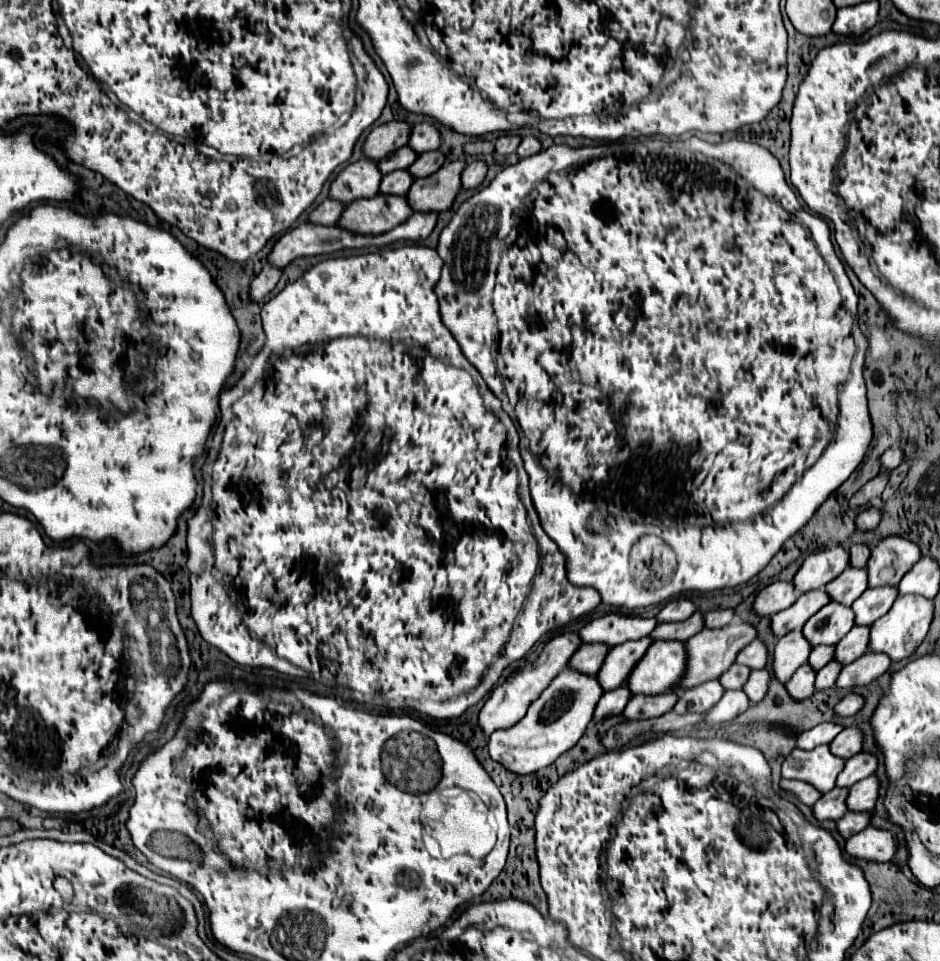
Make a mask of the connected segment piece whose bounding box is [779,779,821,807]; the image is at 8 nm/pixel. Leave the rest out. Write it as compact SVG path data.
M781 779L779 787L787 793L793 793L803 805L813 807L817 803L817 799L821 797L821 793L817 793L817 789L813 789L809 783L803 781L793 781L793 779Z

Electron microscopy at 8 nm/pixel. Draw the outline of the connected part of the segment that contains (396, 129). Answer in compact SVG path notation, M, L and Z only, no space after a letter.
M391 121L375 127L365 139L365 145L363 145L365 157L373 161L381 161L389 153L395 153L397 149L407 145L409 131L411 131L411 125L401 121Z

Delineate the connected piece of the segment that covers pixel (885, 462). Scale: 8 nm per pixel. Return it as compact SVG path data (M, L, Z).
M891 447L891 449L887 449L887 451L879 457L881 469L885 469L885 471L893 471L901 461L903 461L903 451L901 451L899 447Z

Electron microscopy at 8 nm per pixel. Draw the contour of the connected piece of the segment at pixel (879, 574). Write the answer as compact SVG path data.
M887 537L879 541L879 545L871 549L871 557L867 561L869 587L897 585L919 559L919 547L903 537Z

